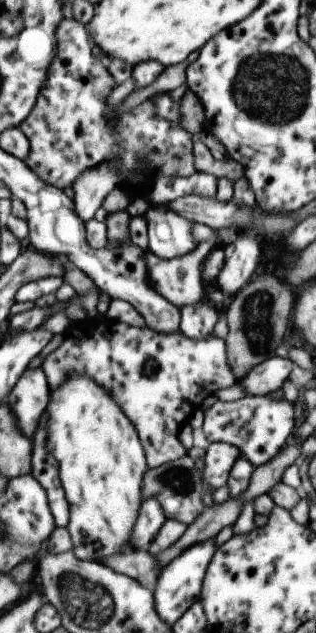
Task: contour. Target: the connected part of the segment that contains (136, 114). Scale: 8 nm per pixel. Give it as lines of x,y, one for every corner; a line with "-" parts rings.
64,18
58,27
57,37
58,56
52,60
47,84
44,84
35,108
19,125
31,141
31,152
25,162
38,177
60,189
73,187
82,172
103,164
104,160
116,158
121,163
119,187
126,189
132,196
147,195
148,191
153,189
157,177
162,174
187,178
198,172
194,155
195,143
190,140
191,133
184,129
179,101
172,101
169,92
161,92
157,101
154,97
148,99
145,105
129,110
121,116
115,126
112,126
109,119
114,110
107,111
107,101
117,83
101,56
94,57
94,41
91,39
87,24
83,25
74,18

